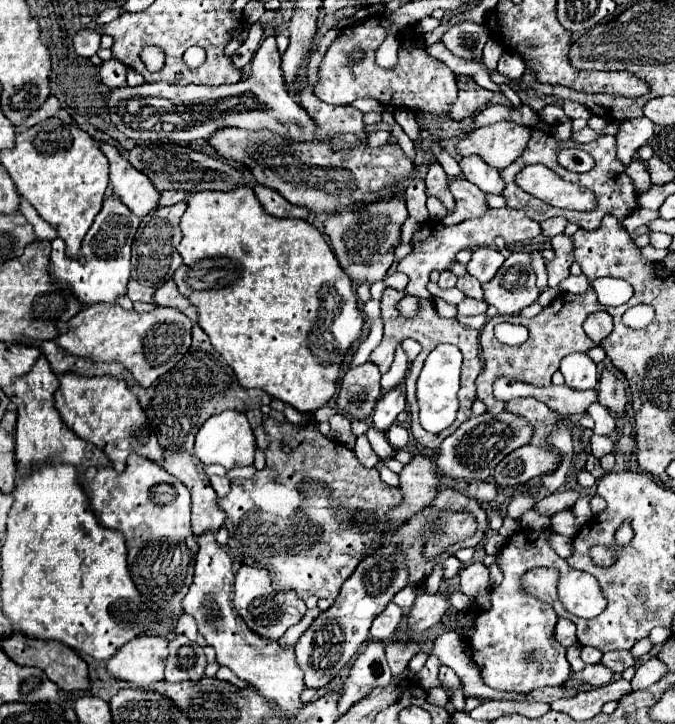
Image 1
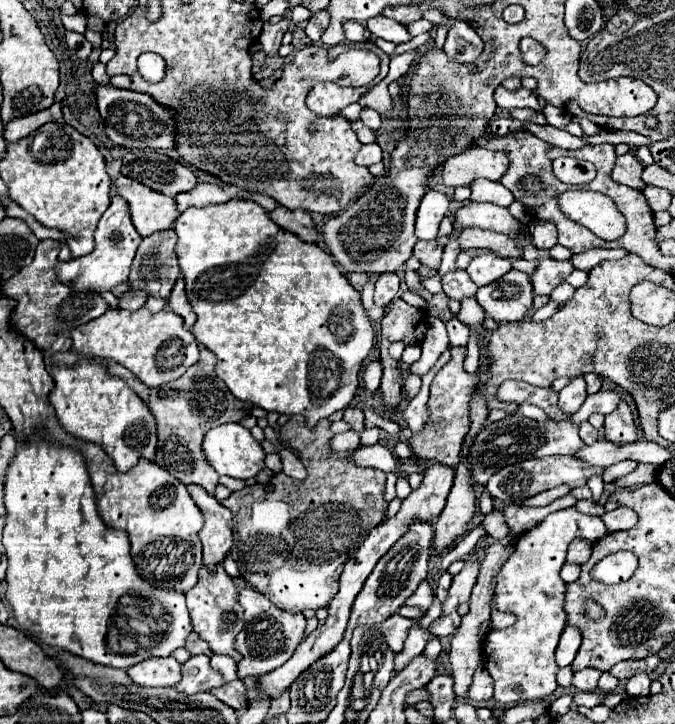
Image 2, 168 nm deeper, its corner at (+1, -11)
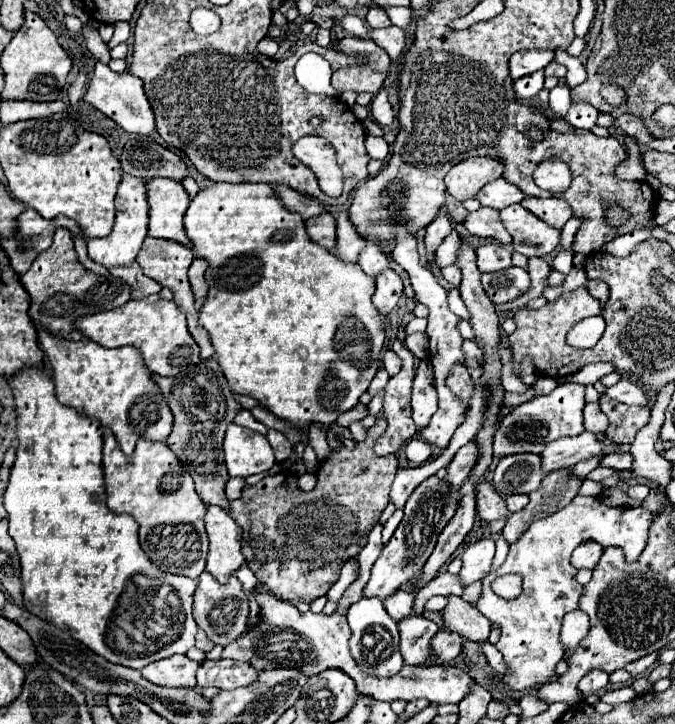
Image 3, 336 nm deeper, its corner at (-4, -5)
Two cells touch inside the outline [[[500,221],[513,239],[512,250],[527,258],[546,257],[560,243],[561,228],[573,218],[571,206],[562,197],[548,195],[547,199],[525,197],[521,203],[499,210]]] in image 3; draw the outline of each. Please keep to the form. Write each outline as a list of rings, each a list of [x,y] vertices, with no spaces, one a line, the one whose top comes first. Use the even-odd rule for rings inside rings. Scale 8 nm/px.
[[[548,195],[547,199],[525,197],[521,203],[524,209],[530,210],[547,226],[556,230],[561,230],[573,218],[571,206],[559,196]]]
[[[522,203],[511,204],[499,210],[500,221],[513,239],[512,250],[527,258],[546,257],[560,243],[561,230],[547,226],[546,223]]]

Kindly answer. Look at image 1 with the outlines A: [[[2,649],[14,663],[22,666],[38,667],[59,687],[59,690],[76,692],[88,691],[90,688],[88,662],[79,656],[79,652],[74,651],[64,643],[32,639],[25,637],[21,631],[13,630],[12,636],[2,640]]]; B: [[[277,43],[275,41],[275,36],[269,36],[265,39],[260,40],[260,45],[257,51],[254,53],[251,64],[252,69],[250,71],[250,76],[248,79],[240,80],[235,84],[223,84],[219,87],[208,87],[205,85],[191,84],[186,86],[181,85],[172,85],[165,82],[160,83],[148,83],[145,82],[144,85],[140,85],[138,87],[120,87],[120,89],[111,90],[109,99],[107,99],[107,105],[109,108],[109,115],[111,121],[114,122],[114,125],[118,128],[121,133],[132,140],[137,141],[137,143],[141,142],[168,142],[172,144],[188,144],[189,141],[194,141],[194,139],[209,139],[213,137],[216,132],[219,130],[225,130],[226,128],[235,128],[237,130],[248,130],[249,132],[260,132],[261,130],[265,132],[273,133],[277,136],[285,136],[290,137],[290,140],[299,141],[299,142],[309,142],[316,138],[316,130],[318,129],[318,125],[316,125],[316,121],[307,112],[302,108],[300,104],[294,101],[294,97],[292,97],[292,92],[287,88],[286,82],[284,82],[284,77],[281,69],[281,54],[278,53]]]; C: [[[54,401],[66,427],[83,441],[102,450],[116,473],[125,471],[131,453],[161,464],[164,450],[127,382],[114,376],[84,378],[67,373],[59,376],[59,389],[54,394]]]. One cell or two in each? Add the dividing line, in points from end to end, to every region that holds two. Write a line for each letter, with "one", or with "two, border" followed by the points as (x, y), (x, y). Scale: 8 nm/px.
A: one
B: one
C: one

